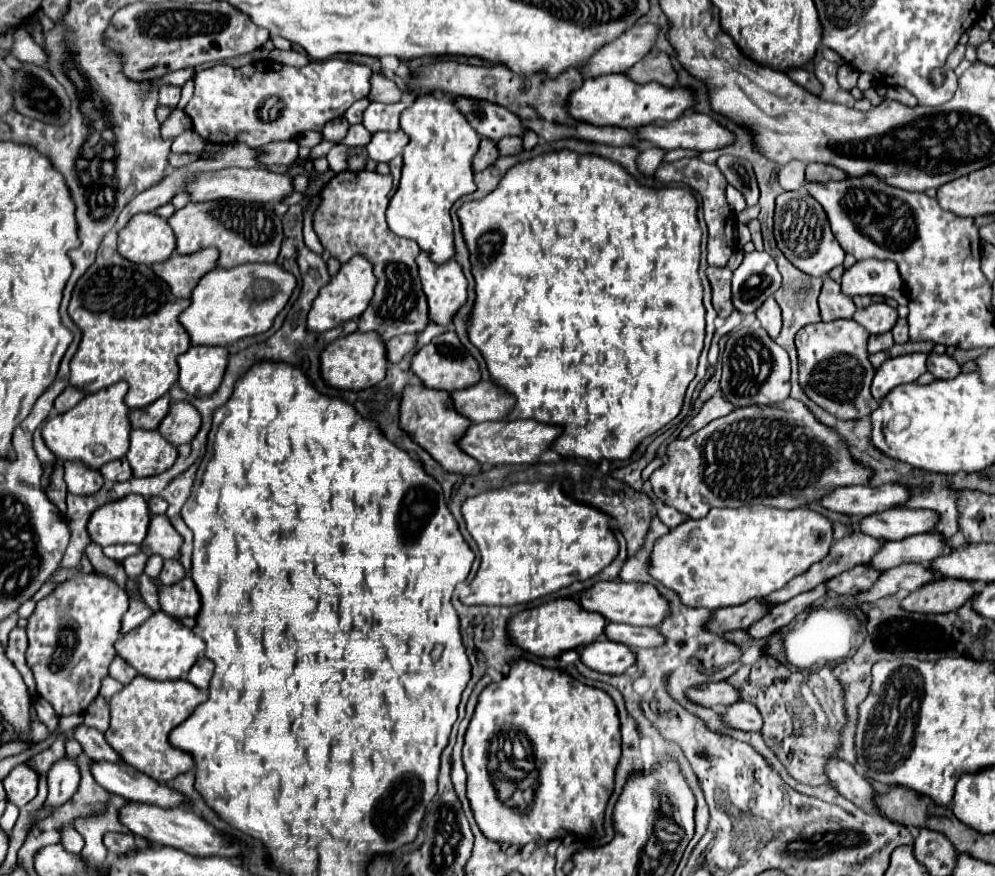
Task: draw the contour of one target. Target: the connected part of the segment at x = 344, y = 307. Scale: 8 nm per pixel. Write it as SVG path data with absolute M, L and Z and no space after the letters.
M357 254L353 256L349 262L345 262L339 272L335 276L331 276L331 280L321 288L319 296L313 302L313 308L309 312L307 318L307 328L311 332L325 332L329 328L335 328L335 322L347 322L351 318L357 318L363 314L363 310L369 306L371 298L373 298L373 290L375 290L377 278L373 274L373 264L363 256Z

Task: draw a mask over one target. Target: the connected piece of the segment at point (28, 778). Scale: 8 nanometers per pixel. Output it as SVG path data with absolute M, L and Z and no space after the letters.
M27 764L15 766L9 776L3 780L7 798L15 802L19 808L23 808L27 802L31 802L37 796L37 772L29 768Z

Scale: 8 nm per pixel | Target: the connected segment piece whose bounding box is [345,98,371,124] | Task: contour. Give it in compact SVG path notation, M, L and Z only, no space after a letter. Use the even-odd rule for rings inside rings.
M369 98L355 102L355 104L345 112L347 122L349 122L349 124L359 124L359 122L361 122L361 116L363 116L363 110L365 110L365 106L369 106L369 104L371 104Z

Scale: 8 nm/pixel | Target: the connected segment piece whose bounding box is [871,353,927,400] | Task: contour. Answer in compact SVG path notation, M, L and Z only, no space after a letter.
M912 353L889 358L881 364L873 378L871 394L875 400L883 400L895 386L915 382L927 368L925 368L927 354Z

